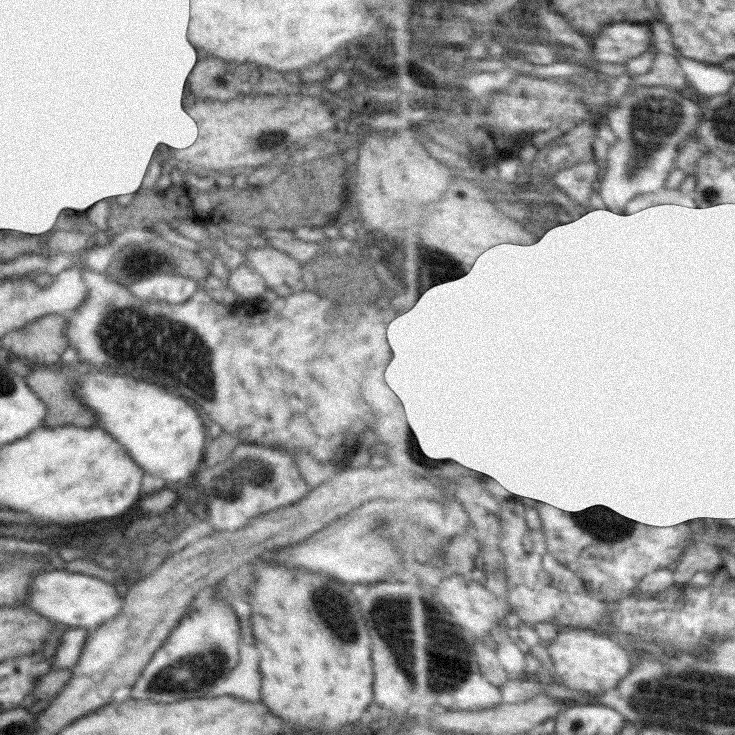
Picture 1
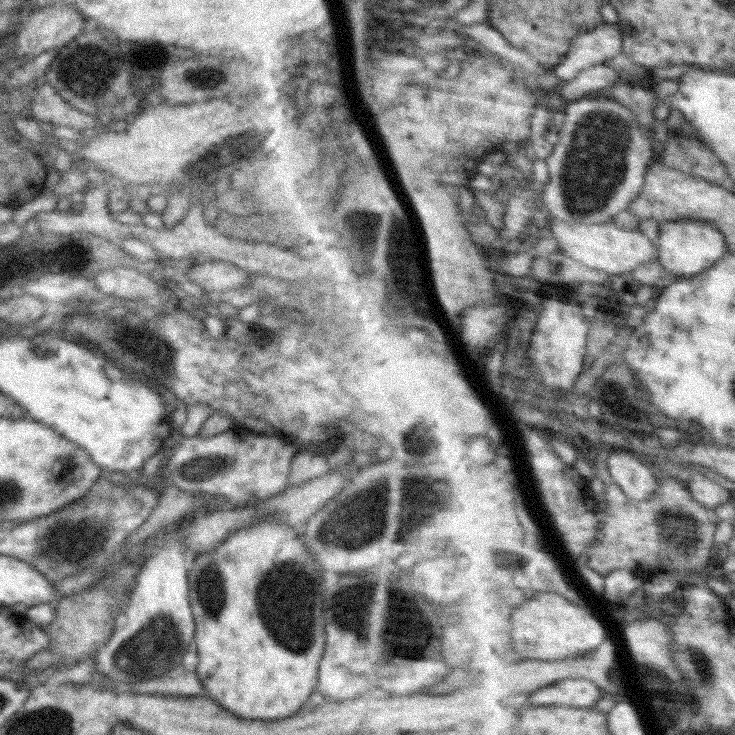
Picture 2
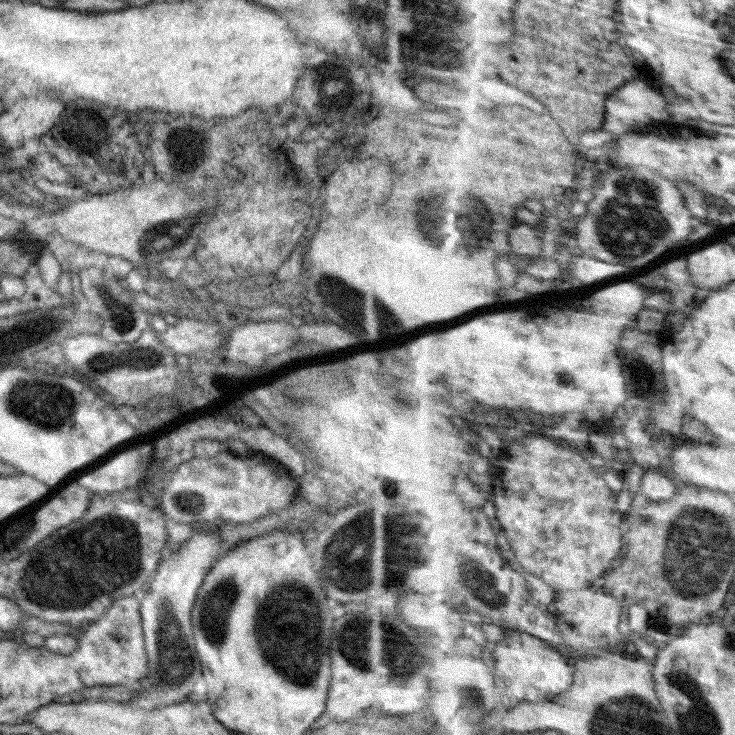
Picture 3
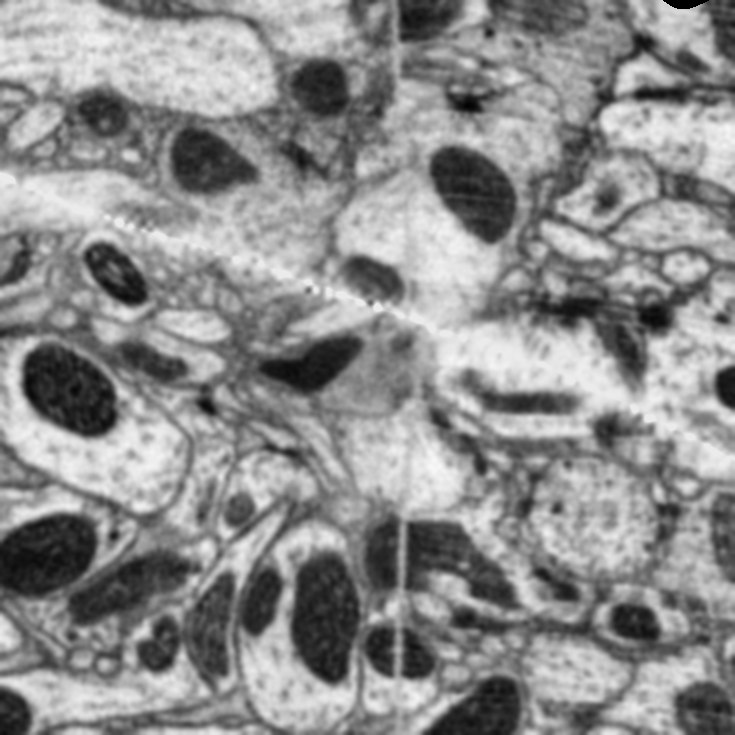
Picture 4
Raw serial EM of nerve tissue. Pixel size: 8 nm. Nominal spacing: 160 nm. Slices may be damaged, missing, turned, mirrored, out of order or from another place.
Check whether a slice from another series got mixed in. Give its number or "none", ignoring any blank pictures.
none

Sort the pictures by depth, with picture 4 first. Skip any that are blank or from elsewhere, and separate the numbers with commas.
4, 3, 2, 1

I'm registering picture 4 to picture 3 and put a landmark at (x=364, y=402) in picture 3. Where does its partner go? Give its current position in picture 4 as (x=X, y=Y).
(x=411, y=415)

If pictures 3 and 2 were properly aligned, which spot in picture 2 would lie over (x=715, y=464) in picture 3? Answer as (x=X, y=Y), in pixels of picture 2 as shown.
(x=673, y=454)

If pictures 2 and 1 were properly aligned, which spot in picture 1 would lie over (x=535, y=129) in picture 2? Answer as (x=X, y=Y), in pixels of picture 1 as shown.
(x=584, y=123)

